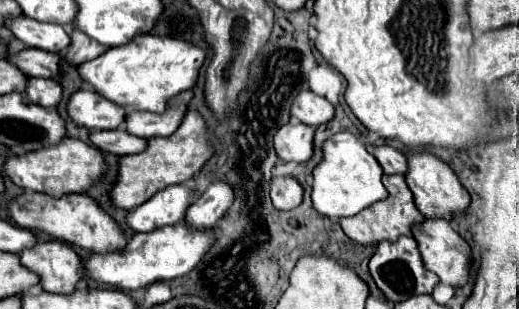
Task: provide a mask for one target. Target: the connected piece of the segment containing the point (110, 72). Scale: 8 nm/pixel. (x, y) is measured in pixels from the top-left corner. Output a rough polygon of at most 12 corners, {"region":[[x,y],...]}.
{"region":[[139,35],[79,65],[101,97],[163,113],[203,49]]}

